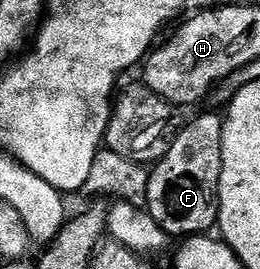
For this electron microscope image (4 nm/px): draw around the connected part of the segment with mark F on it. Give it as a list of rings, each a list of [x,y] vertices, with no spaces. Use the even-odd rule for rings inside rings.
[[[207,112],[196,120],[182,125],[173,146],[165,154],[165,158],[150,169],[148,178],[148,198],[146,211],[166,230],[168,237],[190,238],[210,233],[216,227],[219,218],[219,183],[221,182],[221,166],[223,165],[223,121],[222,115],[214,116]]]

